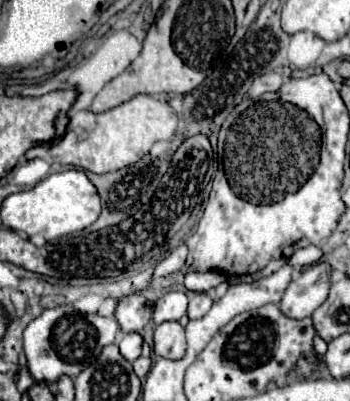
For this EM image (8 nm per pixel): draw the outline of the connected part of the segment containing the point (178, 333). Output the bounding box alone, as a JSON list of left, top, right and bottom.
[155,321,185,359]

